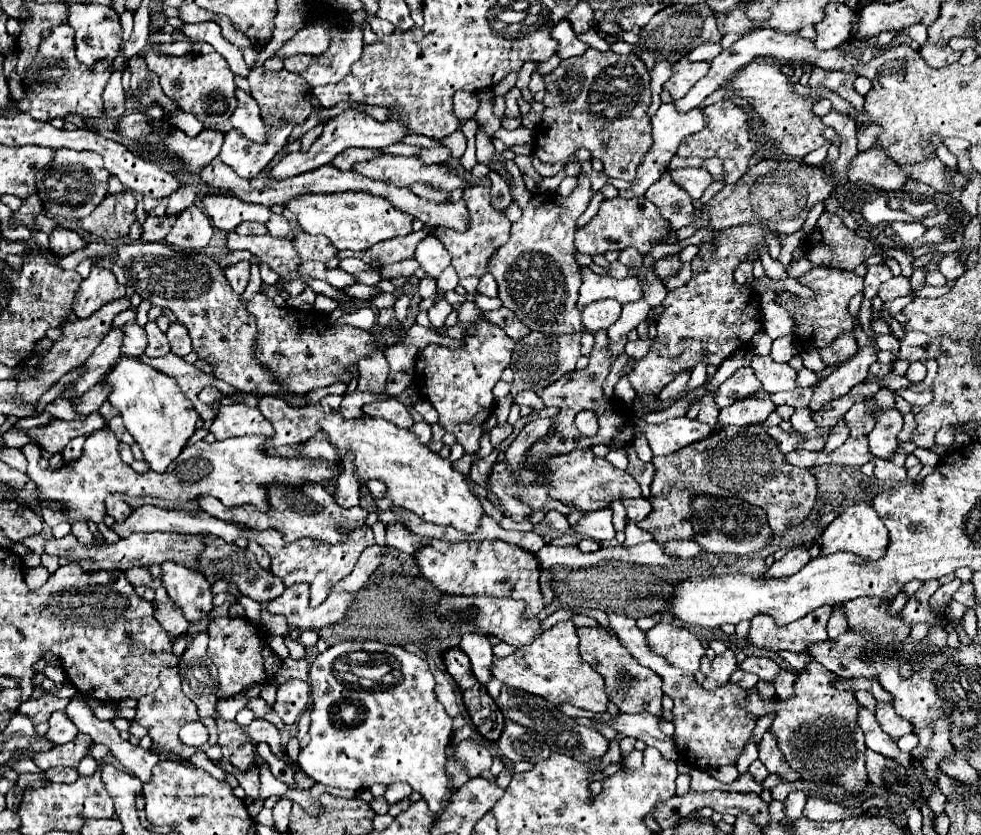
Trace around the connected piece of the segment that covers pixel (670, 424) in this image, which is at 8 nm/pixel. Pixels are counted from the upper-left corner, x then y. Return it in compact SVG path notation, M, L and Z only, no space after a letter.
M689 417L669 419L661 425L647 425L643 421L639 423L637 419L633 419L633 425L647 437L653 455L675 453L677 449L687 447L689 443L695 443L699 439L705 439L707 435L711 435L711 431L715 431L711 425Z

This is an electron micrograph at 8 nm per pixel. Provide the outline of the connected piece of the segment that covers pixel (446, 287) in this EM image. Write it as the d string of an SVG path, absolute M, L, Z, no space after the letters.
M447 267L447 271L437 279L437 293L447 293L447 291L453 291L459 283L459 277L455 275L455 269L453 267Z

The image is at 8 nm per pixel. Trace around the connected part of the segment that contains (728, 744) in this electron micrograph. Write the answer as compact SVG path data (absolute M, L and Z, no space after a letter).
M609 615L609 625L617 631L617 637L623 647L629 649L629 653L645 667L653 669L663 679L663 693L675 701L673 707L673 725L675 725L675 743L683 751L683 755L691 763L701 763L705 767L721 767L721 765L735 765L739 753L743 751L757 717L747 713L747 689L739 687L737 683L727 681L725 685L717 689L705 689L701 687L691 673L685 673L683 669L677 669L669 665L669 661L663 655L653 653L653 649L647 643L645 631L641 631L635 623L635 619L625 615Z

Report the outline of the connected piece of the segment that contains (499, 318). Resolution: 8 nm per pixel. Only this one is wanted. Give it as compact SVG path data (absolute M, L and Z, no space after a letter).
M505 307L495 309L495 311L483 311L481 317L483 317L487 323L493 323L493 325L501 327L511 339L517 339L517 341L523 339L523 335L527 335L527 331L529 331L529 327L523 325L523 323L517 319L517 315L515 315L511 309L505 309Z

